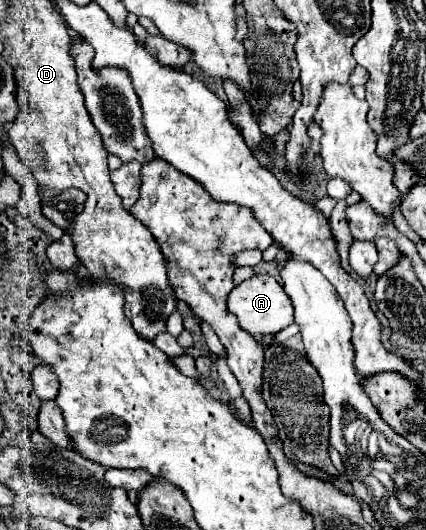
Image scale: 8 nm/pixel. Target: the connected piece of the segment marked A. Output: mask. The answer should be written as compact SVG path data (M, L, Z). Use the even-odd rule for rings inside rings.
M257 274L229 292L227 308L239 320L239 326L249 332L251 336L267 336L277 334L279 330L287 328L293 322L293 304L291 298L285 294L283 286L269 274Z

